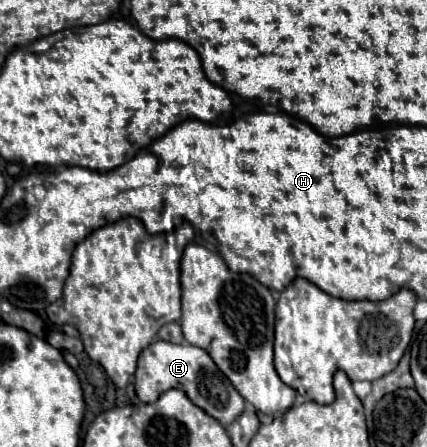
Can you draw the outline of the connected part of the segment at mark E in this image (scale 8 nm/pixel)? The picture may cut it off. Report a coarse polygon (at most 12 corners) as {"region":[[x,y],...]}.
{"region":[[159,339],[139,355],[135,393],[183,389],[221,425],[243,397],[207,351]]}

